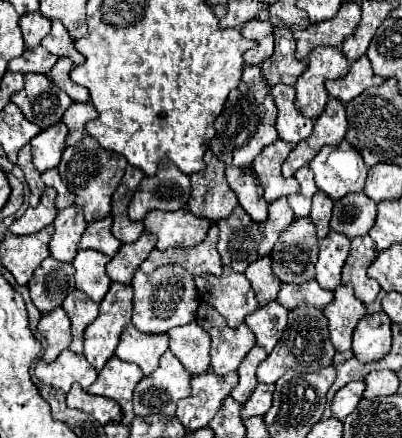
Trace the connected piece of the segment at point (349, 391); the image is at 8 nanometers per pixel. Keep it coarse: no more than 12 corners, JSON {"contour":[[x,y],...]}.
{"contour":[[348,382],[332,400],[332,416],[344,420],[362,398],[364,382]]}

